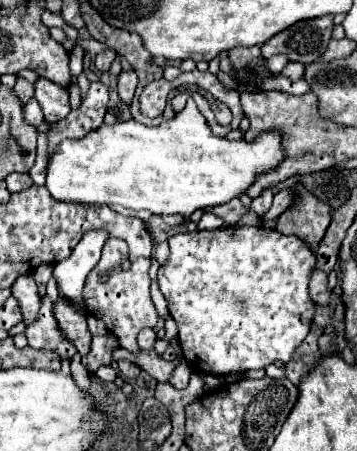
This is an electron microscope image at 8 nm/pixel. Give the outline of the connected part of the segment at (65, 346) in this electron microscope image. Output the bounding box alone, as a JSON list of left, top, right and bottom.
[26,295,76,359]

